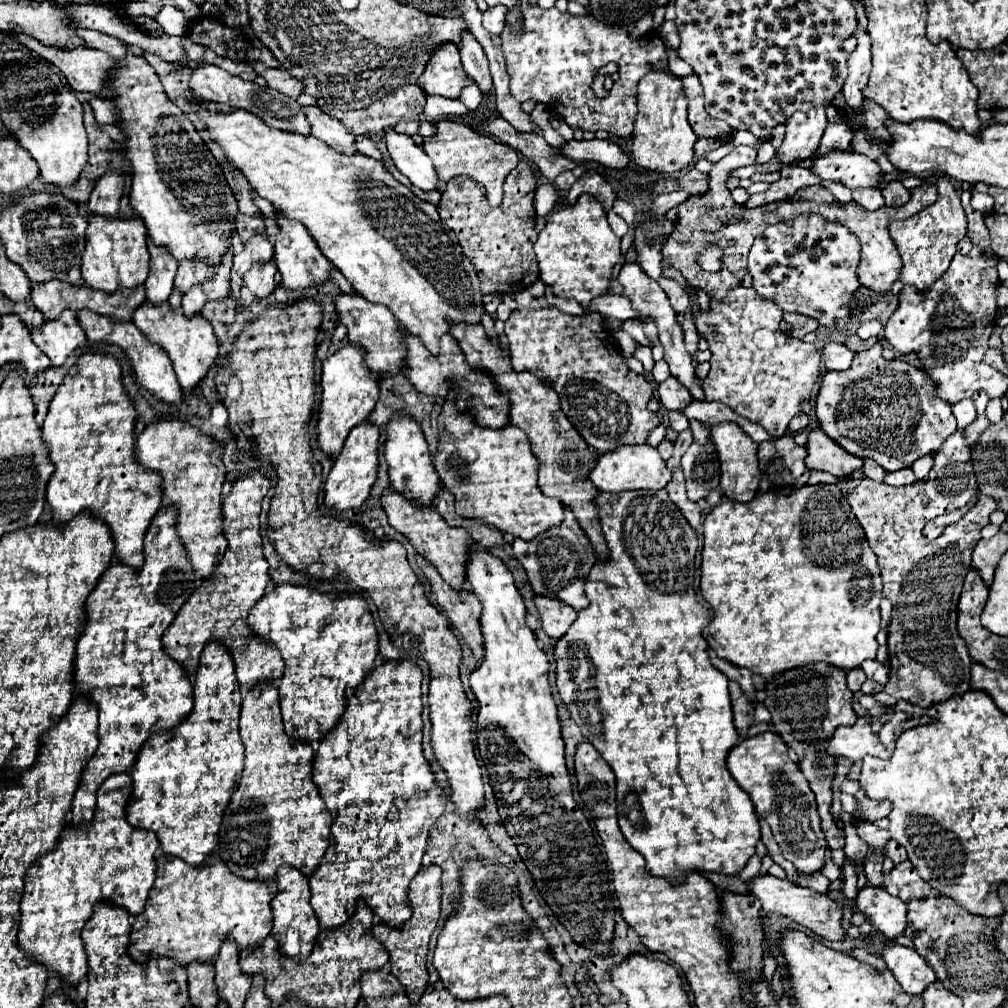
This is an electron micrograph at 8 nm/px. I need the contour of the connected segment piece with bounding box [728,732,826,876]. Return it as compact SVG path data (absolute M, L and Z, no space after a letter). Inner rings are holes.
M764 732L742 740L728 754L728 770L740 788L748 792L750 800L756 806L758 818L768 822L778 846L782 848L784 858L794 864L796 872L804 876L820 872L826 858L826 840L820 828L816 798L798 764L788 758L788 746L780 734Z

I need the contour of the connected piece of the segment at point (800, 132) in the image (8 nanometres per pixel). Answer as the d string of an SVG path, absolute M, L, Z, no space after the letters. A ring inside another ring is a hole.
M812 108L808 114L796 112L786 122L786 138L776 150L776 158L782 166L794 166L796 162L808 160L816 154L820 138L828 120L826 108Z

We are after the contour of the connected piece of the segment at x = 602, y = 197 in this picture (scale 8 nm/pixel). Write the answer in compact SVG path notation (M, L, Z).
M586 170L570 188L568 192L568 202L574 204L582 194L592 194L594 198L598 198L604 204L604 210L608 212L614 206L614 198L616 198L616 190L610 186L610 182L598 174L596 170Z

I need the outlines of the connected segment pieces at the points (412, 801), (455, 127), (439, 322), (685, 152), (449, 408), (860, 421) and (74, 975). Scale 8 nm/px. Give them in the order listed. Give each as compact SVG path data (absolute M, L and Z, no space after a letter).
M386 660L386 662L392 662L392 664L382 664L382 666L374 668L368 674L368 678L364 678L364 682L360 686L356 686L352 690L346 690L346 710L344 710L340 722L328 734L328 738L324 738L320 742L318 752L314 756L312 778L314 778L314 784L318 786L318 790L320 790L320 796L324 798L324 802L328 806L328 812L332 814L330 846L328 846L320 866L310 876L312 908L318 916L318 922L320 922L322 929L334 928L334 926L344 924L352 916L352 910L354 910L358 898L362 898L384 924L388 924L388 926L404 924L412 916L412 908L410 908L410 902L408 902L408 884L418 874L418 870L422 868L422 854L426 850L426 840L430 836L430 828L434 826L434 822L438 820L438 816L444 812L444 806L446 806L444 796L438 796L442 788L438 786L436 776L434 776L428 760L422 754L422 726L424 726L424 722L422 722L422 694L420 694L422 670L420 670L418 664L414 664L410 660Z
M444 120L436 126L436 136L426 138L424 142L424 152L432 158L432 164L436 166L436 172L440 176L440 184L436 190L444 190L448 180L454 176L470 176L478 184L482 184L488 192L488 202L492 206L498 206L502 202L502 184L506 176L518 166L520 158L514 148L508 144L498 142L492 136L482 136L480 132L472 130L468 122L454 122L454 120Z
M192 104L192 108L196 110L198 118L208 126L214 142L218 142L222 146L222 150L226 152L226 158L246 176L246 180L252 184L252 188L262 196L266 198L268 202L272 202L274 206L278 206L288 218L294 218L298 222L302 222L310 236L316 240L318 248L322 250L322 254L348 278L348 282L356 288L358 294L362 294L368 302L374 302L374 304L384 304L390 308L390 312L400 320L402 328L412 334L412 336L418 336L424 346L430 350L430 354L436 354L440 352L440 334L446 334L450 332L450 326L452 324L458 324L458 322L468 322L468 324L480 324L482 322L482 314L484 314L484 302L482 302L482 292L480 292L480 280L476 276L476 268L472 266L472 262L468 262L468 258L464 258L462 250L460 250L460 244L458 244L458 238L452 230L448 230L448 226L444 226L444 222L440 220L438 216L438 210L436 210L436 204L432 202L426 202L426 200L420 200L416 194L412 194L412 190L408 186L402 186L398 180L394 180L394 176L390 172L384 170L382 162L374 160L374 158L368 158L364 154L354 154L354 156L346 156L346 154L340 154L336 150L332 150L330 146L324 146L324 142L320 142L318 138L304 138L300 134L292 134L292 132L282 132L282 130L276 130L276 128L270 128L266 126L258 116L246 112L246 110L234 110L230 114L218 114L218 112L210 112L206 108L200 108L196 104Z
M650 72L638 84L638 116L632 134L632 158L640 168L674 174L694 162L694 144L698 136L686 118L688 100L682 90L682 78L668 72Z
M448 394L438 416L438 450L434 468L442 484L454 494L456 514L480 520L514 538L532 540L536 534L564 522L564 504L548 498L538 488L538 462L530 450L528 436L516 428L480 428L470 414L458 412L454 394Z
M882 346L858 352L848 370L828 372L816 398L820 428L848 454L872 458L886 472L910 468L918 458L936 452L956 432L956 418L946 402L936 396L928 376L902 360L884 360Z
M116 774L108 778L98 790L92 824L84 830L66 826L56 848L42 854L28 868L24 878L18 944L32 958L46 968L56 970L70 984L78 984L78 980L88 972L80 932L92 914L92 906L98 900L106 900L126 908L130 914L140 914L154 884L154 854L160 842L154 832L134 828L124 820L128 794L132 794L130 774Z

